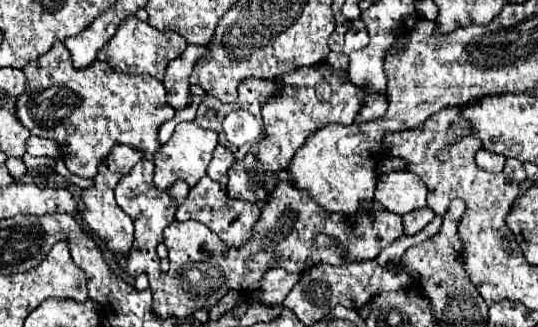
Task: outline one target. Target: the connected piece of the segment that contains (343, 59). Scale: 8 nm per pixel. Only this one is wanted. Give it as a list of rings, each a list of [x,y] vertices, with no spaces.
[[[330,53],[330,55],[326,57],[326,61],[328,61],[334,69],[342,69],[342,71],[348,69],[348,55],[344,55],[344,53]]]

